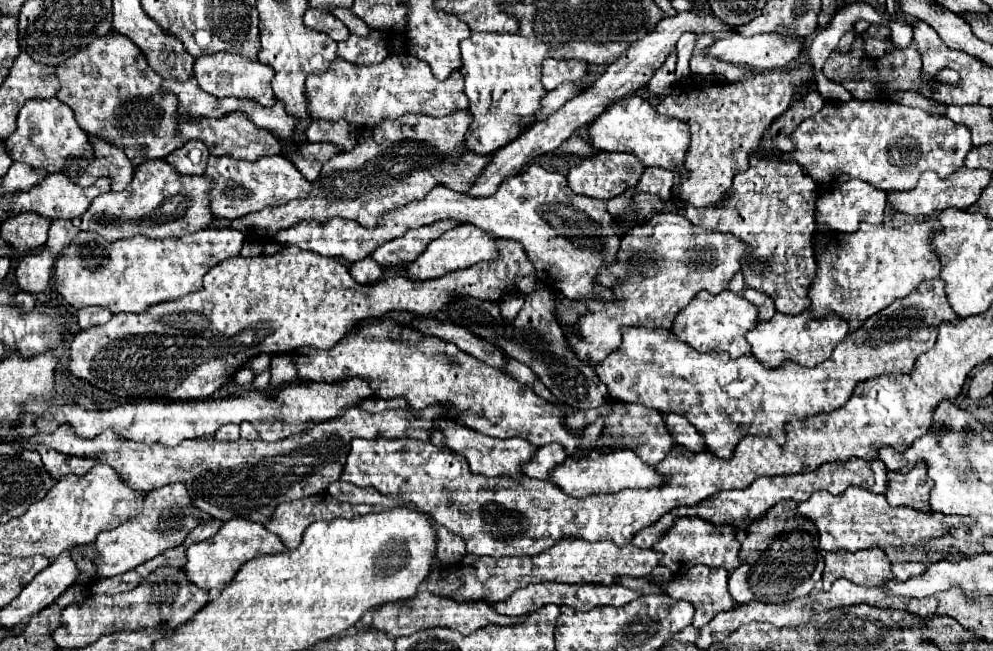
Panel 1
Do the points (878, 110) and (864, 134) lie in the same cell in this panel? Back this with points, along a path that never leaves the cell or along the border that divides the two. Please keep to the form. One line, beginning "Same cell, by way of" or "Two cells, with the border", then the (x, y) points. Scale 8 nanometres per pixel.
Same cell, by way of (864, 126)

